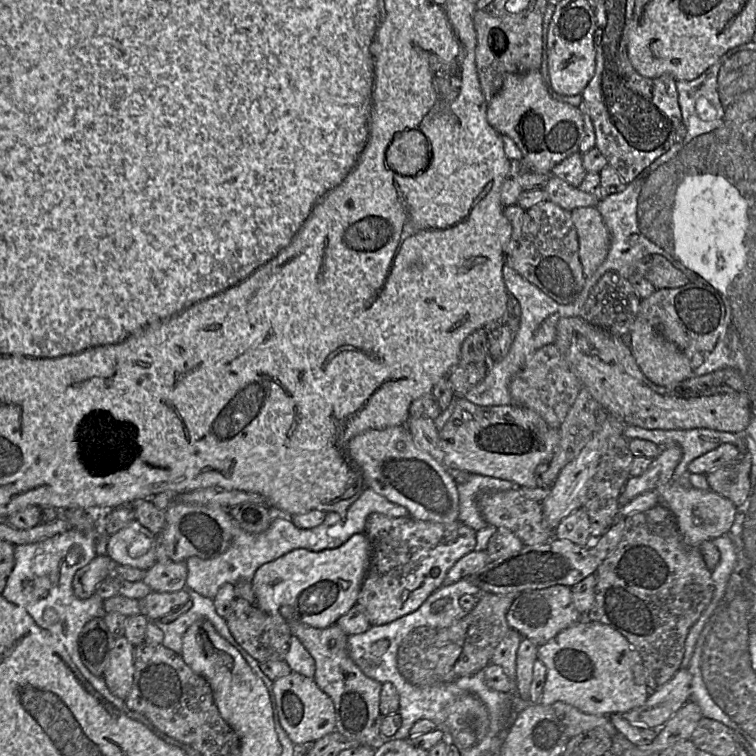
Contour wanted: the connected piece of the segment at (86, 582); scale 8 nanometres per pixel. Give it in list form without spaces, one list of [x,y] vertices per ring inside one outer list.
[[[97,555],[88,565],[76,571],[72,580],[74,595],[79,599],[92,597],[98,585],[113,576],[116,565],[108,555]]]

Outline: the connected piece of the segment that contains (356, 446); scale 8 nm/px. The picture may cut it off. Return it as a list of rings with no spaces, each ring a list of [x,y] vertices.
[[[407,425],[367,430],[349,441],[347,453],[362,471],[367,487],[405,507],[410,517],[442,524],[459,521],[458,484],[443,464],[416,446]]]

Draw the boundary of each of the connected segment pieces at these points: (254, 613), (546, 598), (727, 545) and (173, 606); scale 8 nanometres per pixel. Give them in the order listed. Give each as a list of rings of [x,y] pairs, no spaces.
[[[237,597],[234,599],[225,620],[235,642],[259,663],[284,660],[292,635],[288,622]]]
[[[564,585],[521,593],[514,600],[506,615],[511,629],[533,641],[538,647],[548,643],[561,631],[579,622],[582,617],[583,615],[575,607],[572,588]]]
[[[722,535],[713,540],[720,551],[720,561],[712,570],[712,579],[715,584],[715,593],[711,603],[717,605],[723,598],[731,574],[737,563],[737,553],[730,535]]]
[[[188,589],[178,592],[153,591],[139,600],[142,615],[150,621],[157,621],[165,615],[177,613],[190,600]]]

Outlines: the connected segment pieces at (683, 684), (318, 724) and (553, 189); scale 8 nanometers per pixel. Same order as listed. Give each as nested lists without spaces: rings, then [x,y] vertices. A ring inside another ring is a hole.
[[[680,668],[675,676],[657,691],[651,692],[647,701],[640,707],[622,714],[632,725],[643,728],[661,728],[676,712],[691,699],[691,675],[689,669]]]
[[[291,671],[287,676],[273,681],[272,696],[276,718],[295,745],[312,745],[335,730],[334,703],[313,678]]]
[[[550,177],[545,189],[549,201],[571,212],[581,207],[597,207],[600,200],[558,177]]]

